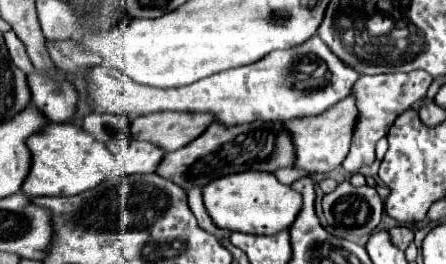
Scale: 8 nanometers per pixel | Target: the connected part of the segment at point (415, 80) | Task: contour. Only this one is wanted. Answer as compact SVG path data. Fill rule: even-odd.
M414 70L408 74L380 74L380 76L360 76L350 92L350 96L356 98L358 104L358 124L354 126L354 136L350 144L350 152L346 160L342 162L342 168L346 172L358 172L364 166L370 166L376 160L374 146L376 142L386 136L394 120L406 112L418 98L426 96L428 90L428 74L422 70Z

